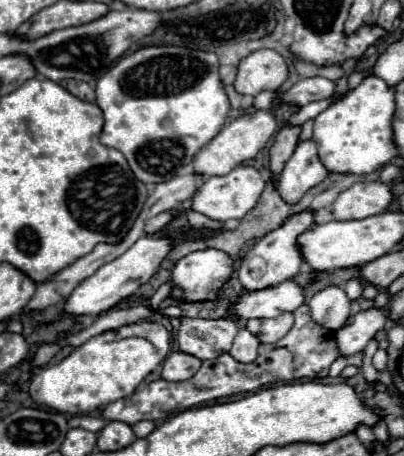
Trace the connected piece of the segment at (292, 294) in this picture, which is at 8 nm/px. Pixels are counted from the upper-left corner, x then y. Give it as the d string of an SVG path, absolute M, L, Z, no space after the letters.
M283 281L275 287L259 289L255 293L241 293L229 311L247 321L261 317L277 317L285 311L295 311L303 303L303 291L293 281Z

